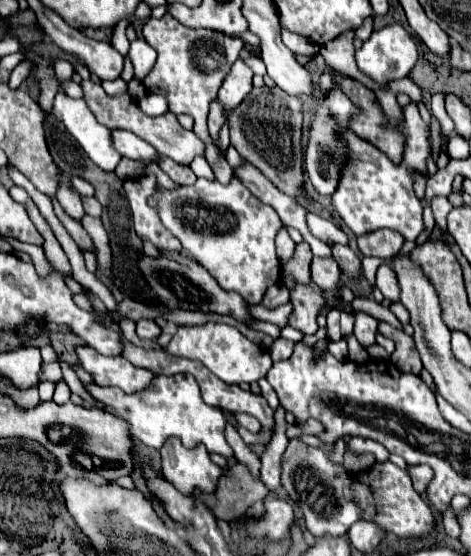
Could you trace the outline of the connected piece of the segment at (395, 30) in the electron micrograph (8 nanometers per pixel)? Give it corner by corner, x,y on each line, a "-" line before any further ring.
388,25
380,31
374,31
368,41
364,41
362,49
356,51
356,65
362,73
366,73
378,85
386,85
392,79
406,77
418,59
418,47
410,33
402,25

